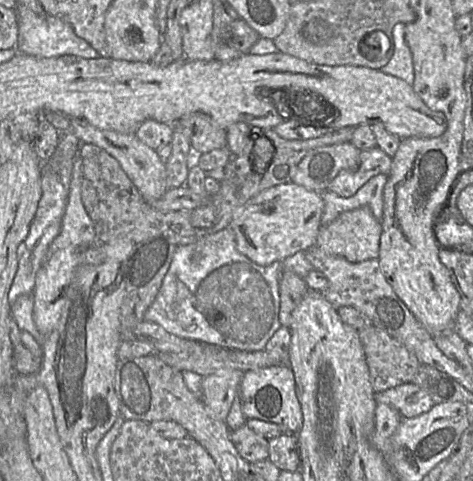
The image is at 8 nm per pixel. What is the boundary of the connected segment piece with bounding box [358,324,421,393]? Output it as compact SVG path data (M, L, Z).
M373 324L358 330L358 336L363 346L370 382L375 393L412 381L421 363L400 341Z

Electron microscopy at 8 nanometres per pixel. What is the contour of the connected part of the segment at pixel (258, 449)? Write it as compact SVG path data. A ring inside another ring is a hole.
M246 424L230 431L230 440L241 457L249 463L269 458L269 440L254 432Z

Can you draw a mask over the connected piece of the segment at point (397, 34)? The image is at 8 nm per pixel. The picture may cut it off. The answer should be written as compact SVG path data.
M397 23L393 28L394 52L389 63L380 70L385 74L398 77L409 85L414 83L412 53L405 40L405 25Z

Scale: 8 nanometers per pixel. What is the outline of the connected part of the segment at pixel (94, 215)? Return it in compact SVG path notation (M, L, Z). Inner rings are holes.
M348 126L315 139L288 140L279 136L274 128L252 128L243 150L225 166L221 188L211 200L196 209L170 212L152 208L113 156L93 143L83 142L78 151L82 161L81 200L102 244L122 239L138 244L152 237L164 236L177 245L187 245L229 226L236 210L248 200L268 188L291 182L297 165L307 153L318 147L350 142L353 131L354 127ZM260 137L267 137L275 147L273 158L263 174L253 168L253 148Z

